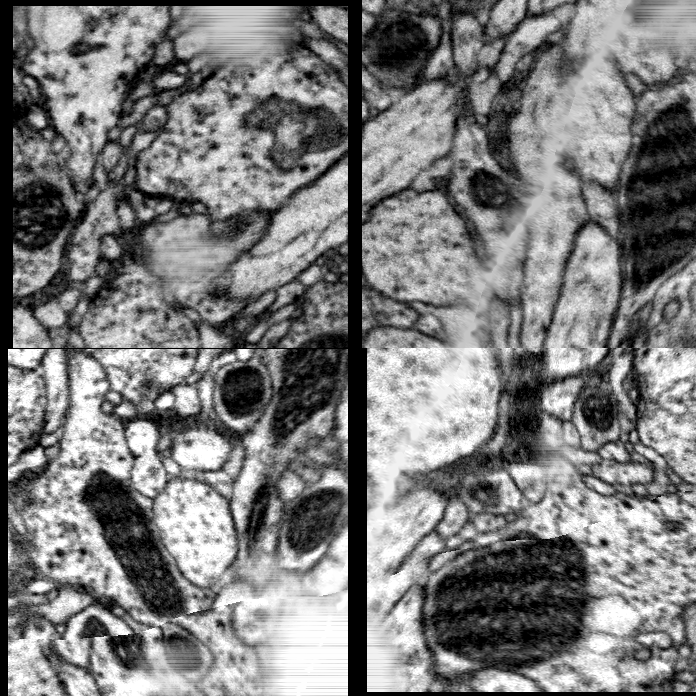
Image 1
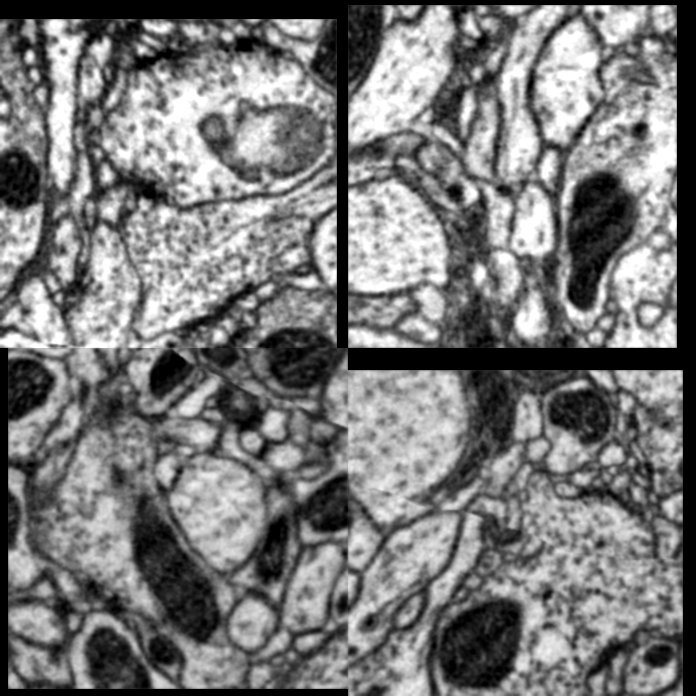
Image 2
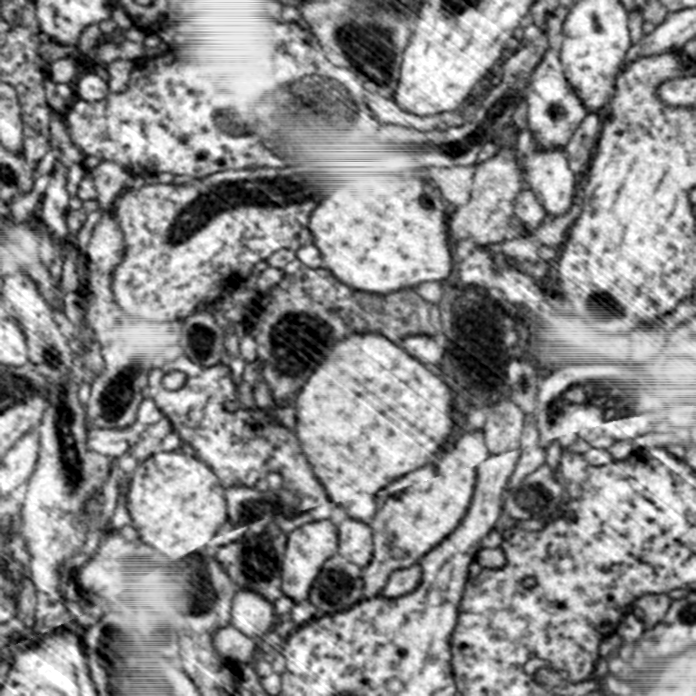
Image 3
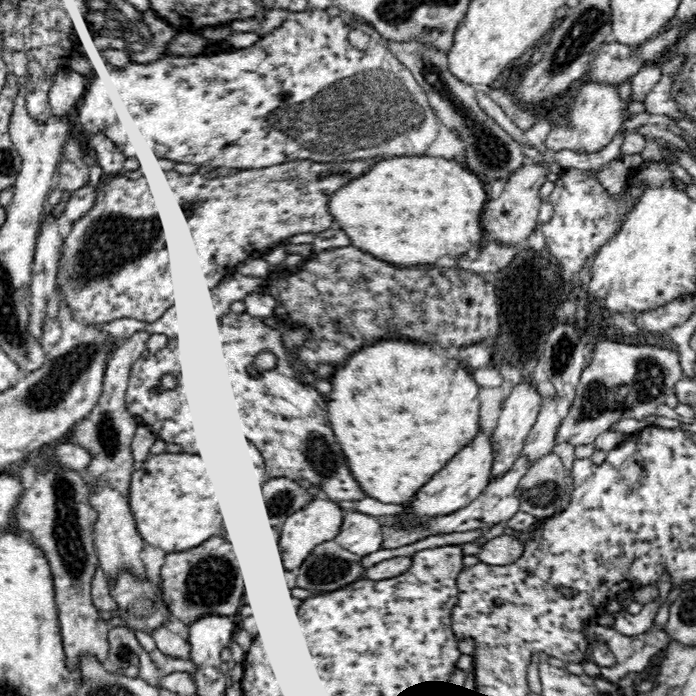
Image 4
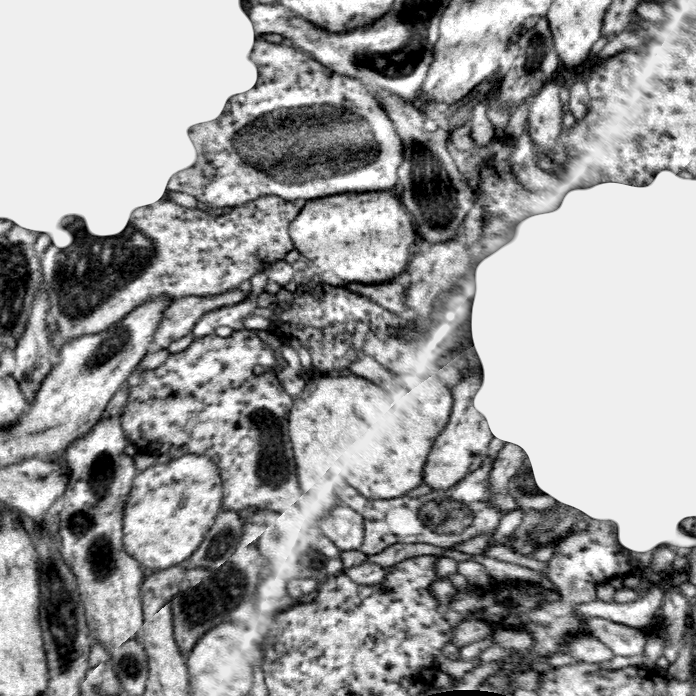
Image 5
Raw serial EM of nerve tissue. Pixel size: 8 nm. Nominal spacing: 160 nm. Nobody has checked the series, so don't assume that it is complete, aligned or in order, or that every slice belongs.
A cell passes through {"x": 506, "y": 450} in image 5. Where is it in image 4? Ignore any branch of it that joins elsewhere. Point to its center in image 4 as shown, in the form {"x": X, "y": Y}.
{"x": 540, "y": 443}

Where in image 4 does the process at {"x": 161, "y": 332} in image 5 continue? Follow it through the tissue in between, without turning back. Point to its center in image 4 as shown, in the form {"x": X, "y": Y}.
{"x": 107, "y": 431}

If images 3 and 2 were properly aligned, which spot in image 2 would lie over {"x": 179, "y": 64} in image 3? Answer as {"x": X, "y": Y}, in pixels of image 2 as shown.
{"x": 176, "y": 70}

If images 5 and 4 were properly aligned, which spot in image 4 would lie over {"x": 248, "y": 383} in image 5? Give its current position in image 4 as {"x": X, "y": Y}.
{"x": 267, "y": 361}

